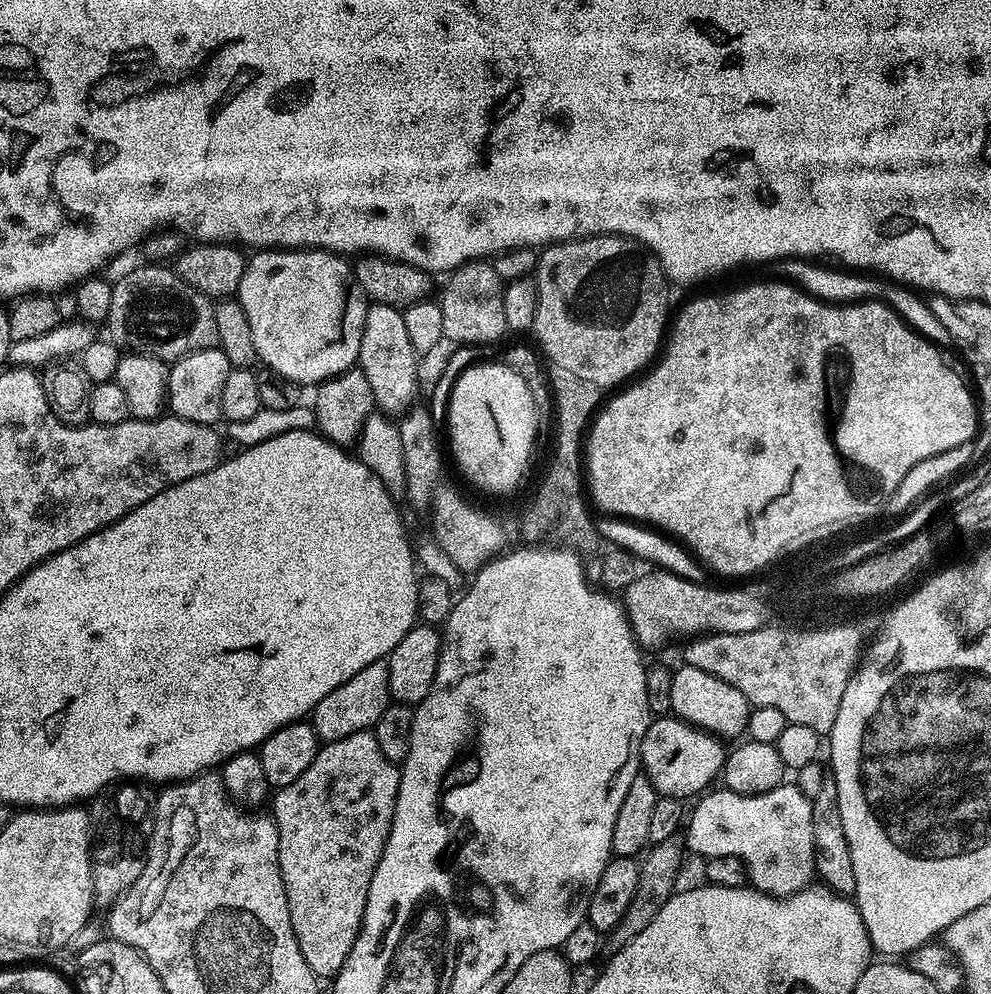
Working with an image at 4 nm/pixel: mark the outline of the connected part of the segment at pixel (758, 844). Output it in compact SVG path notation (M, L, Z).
M782 782L774 790L747 796L746 794L734 794L729 788L717 787L717 792L708 790L695 801L696 809L689 811L686 816L686 848L689 853L697 852L701 858L709 856L739 856L741 861L746 865L746 876L750 881L751 887L759 888L761 892L766 892L771 896L788 896L791 892L799 892L801 888L809 883L808 880L814 876L816 867L816 847L814 846L814 824L812 822L812 801L809 796L802 794L802 790L797 788L795 783Z

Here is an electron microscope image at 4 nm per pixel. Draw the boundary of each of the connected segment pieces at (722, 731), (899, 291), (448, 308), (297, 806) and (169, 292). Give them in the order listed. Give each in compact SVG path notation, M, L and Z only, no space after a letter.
M689 664L680 666L680 669L677 667L672 674L670 702L677 720L685 720L686 723L693 724L695 728L700 728L711 736L723 738L725 741L735 741L747 733L750 705L742 690L734 690L730 682L722 682L722 678L706 674L706 670L698 670Z
M800 258L789 259L787 263L783 265L783 267L785 266L784 272L788 275L785 277L787 277L789 281L799 285L808 295L815 296L817 300L823 300L825 302L864 302L869 298L883 297L888 307L893 308L893 310L902 317L904 323L907 324L909 328L915 328L925 340L930 340L937 346L948 346L952 344L952 339L946 330L946 326L942 326L942 322L938 322L938 318L932 313L931 307L929 307L927 303L923 304L923 302L916 297L919 295L917 295L915 291L909 290L904 286L888 286L892 288L888 288L884 292L883 286L879 284L881 281L873 278L871 275L853 274L848 270L835 272L832 268L819 268L816 264L819 263L805 262Z
M474 260L455 269L447 277L444 293L438 296L442 310L442 330L456 344L492 344L506 336L506 313L502 310L505 281L498 278L491 263Z
M371 731L355 732L346 738L327 741L302 774L298 774L290 786L275 789L271 797L270 818L278 830L278 866L282 886L286 886L290 922L294 926L302 958L306 958L317 978L335 977L360 932L370 878L374 878L374 870L390 834L400 773L401 769L390 763L382 750L378 750L378 742Z
M145 267L126 273L120 281L112 284L110 314L106 321L107 339L125 353L152 356L154 359L165 362L175 362L191 352L217 347L218 326L214 322L213 301L188 285L171 267Z

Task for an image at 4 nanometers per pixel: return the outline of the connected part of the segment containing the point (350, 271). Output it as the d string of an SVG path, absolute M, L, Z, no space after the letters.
M256 250L247 257L245 272L242 274L241 284L235 292L235 299L246 312L246 319L250 322L250 335L254 338L254 350L256 359L267 371L276 373L283 380L291 380L297 386L315 386L323 384L331 376L337 376L347 372L349 368L357 363L359 358L359 347L362 341L362 328L366 319L369 301L360 284L356 281L356 274L351 263L347 264L343 255L334 252L322 252L319 250Z

